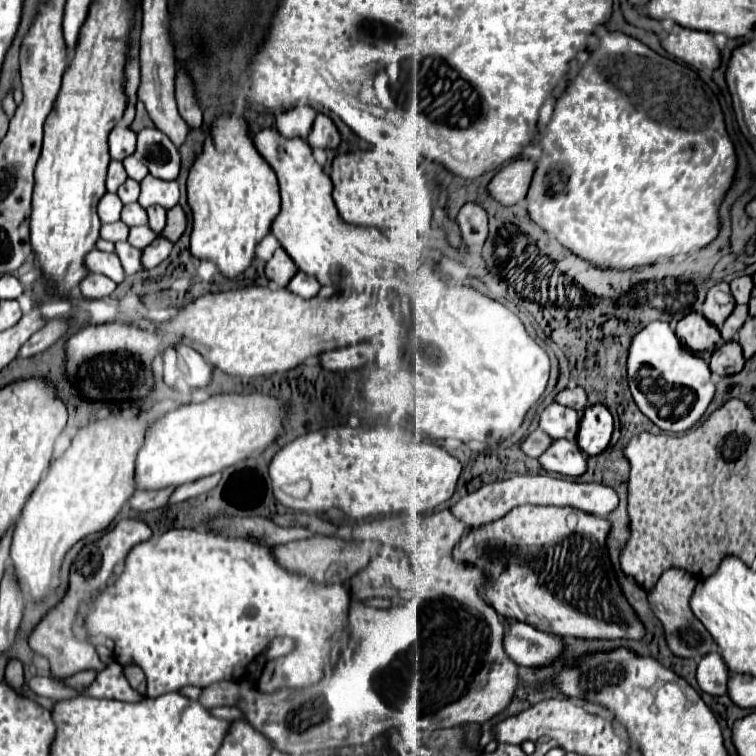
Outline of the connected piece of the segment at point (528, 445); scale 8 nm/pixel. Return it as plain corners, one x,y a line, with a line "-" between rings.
534,430
534,432
530,434
530,438
522,444
522,448
524,448
524,452
526,452
528,456
538,458
538,456
550,446
550,442
552,442
552,438
546,436
542,430

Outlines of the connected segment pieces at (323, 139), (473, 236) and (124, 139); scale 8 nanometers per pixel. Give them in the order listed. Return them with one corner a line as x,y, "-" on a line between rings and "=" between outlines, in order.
318,114
314,120
314,126
308,134
308,144
312,148
316,148
316,146
336,148
338,142
340,142
340,134
338,134
338,128
334,126
334,122
330,120
330,116
=
468,202
460,208
458,216
458,226
462,230
462,236
468,246
482,246
486,236
488,236
488,216
484,208
476,202
=
116,126
110,132
110,156
114,160
124,160
136,150
136,132
130,128

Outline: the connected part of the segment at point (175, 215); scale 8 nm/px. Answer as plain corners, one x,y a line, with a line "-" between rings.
174,206
168,210
168,216
166,216
166,226
162,230
162,238
168,238
170,242
176,242
182,232
186,228
186,214
182,210
182,206

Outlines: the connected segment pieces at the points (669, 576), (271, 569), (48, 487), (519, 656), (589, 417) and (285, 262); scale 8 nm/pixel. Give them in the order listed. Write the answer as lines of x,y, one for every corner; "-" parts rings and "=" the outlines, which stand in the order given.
672,568
672,570
666,570
658,580
658,584
650,590
650,606
658,616
658,620
664,624
670,650
680,658
694,658
694,660
716,650
716,644
710,638
710,632
702,626
702,622
698,622
698,618
694,618
690,610
690,594
694,594
696,584
698,584
698,578
694,574
=
168,530
160,536
152,536
146,542
140,542
138,546
134,546
134,550
130,550
130,554
126,556
126,568
124,572
118,576
118,580
110,586
106,586
94,600
90,610
84,616
84,628
88,630
90,636
106,636
110,640
114,640
114,656
118,664
130,664
136,662
138,666
142,666
146,678
148,678
148,696
156,698
164,692
176,692
182,686
198,686
198,688
206,688
212,682
220,682
220,680
234,680
240,678
242,668
246,668
246,664
256,658
276,636
288,636
294,638
298,642
296,650
292,654
288,654
286,658
276,660
278,664
272,666
272,690
276,690
278,686
310,686
314,682
318,682
326,668
334,664
334,656
346,648
348,638
346,634
342,634
342,626
346,626
346,616
348,616
348,602
350,602
350,592
346,590
346,586
340,584
330,584
330,586
320,586
320,584
312,584
310,580
306,580
304,576
296,576
290,574
288,570
280,568
270,552
270,548
266,546
258,546
254,542
242,540
242,538
222,538
216,534
206,534
206,532
198,532
198,530
=
110,412
106,418
82,426
70,448
50,464
46,476
22,508
10,548
18,582
32,600
44,598
58,586
60,564
70,546
88,534
104,530
130,500
134,494
134,458
150,424
142,412
134,416
=
506,622
506,628
504,646
518,666
544,668
558,662
566,654
564,640
554,634
540,632
522,622
=
602,404
588,406
584,410
584,416
580,418
580,430
578,430
578,446
588,456
598,456
606,446
610,444
614,432
614,420
612,414
=
278,248
274,256
266,262
264,272
266,272
266,278
276,282
278,286
288,286
290,278
298,272
298,266
294,264
294,260
288,258
288,254
282,248

